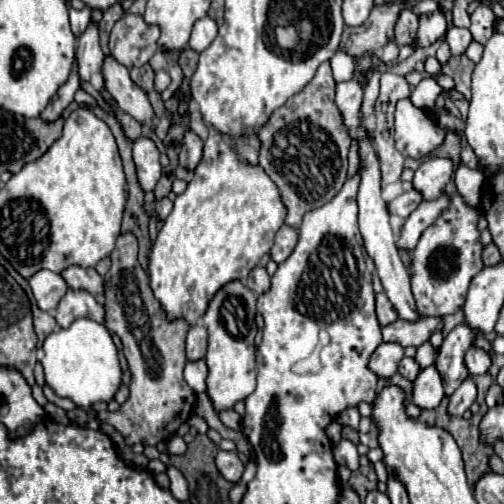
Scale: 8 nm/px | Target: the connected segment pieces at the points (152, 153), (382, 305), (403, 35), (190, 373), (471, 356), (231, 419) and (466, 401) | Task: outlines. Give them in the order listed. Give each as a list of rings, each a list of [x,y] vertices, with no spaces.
[[[140,135],[134,141],[134,163],[138,171],[138,181],[144,191],[152,191],[160,179],[162,165],[160,165],[160,153],[152,139]]]
[[[384,293],[376,295],[376,315],[378,315],[378,323],[382,327],[390,325],[390,323],[394,323],[398,319],[398,313],[394,311],[394,305],[390,303],[390,299]]]
[[[402,9],[398,15],[398,21],[396,21],[396,27],[394,27],[396,43],[400,47],[410,45],[414,41],[416,29],[418,29],[418,15],[412,9]]]
[[[204,359],[188,361],[184,367],[184,379],[196,393],[206,391],[206,375],[208,375],[208,365]]]
[[[470,347],[464,353],[464,363],[466,363],[466,369],[468,369],[470,375],[482,375],[490,367],[490,355],[486,351],[482,351],[482,349]]]
[[[226,409],[226,411],[220,411],[218,417],[220,417],[220,421],[222,421],[226,427],[230,427],[230,429],[240,429],[240,415],[238,415],[236,411]]]
[[[466,379],[450,397],[448,397],[448,413],[462,417],[462,413],[466,409],[470,409],[470,405],[476,401],[476,385]]]

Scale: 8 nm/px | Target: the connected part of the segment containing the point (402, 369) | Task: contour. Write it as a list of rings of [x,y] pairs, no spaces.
[[[404,357],[404,359],[400,361],[398,373],[400,373],[402,377],[406,377],[408,381],[414,381],[414,379],[418,377],[418,365],[414,363],[414,359],[412,359],[412,357]]]

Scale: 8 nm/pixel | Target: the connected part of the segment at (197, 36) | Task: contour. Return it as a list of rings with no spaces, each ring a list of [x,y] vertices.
[[[202,17],[194,23],[194,29],[192,29],[192,37],[188,41],[188,45],[194,49],[194,51],[204,51],[216,37],[218,33],[218,27],[216,27],[216,21],[212,17]]]

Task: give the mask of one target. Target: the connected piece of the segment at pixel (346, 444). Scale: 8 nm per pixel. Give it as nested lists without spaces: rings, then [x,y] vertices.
[[[340,439],[340,443],[334,445],[334,459],[338,465],[346,465],[348,469],[356,471],[360,466],[360,455],[356,451],[356,445],[348,439]]]

